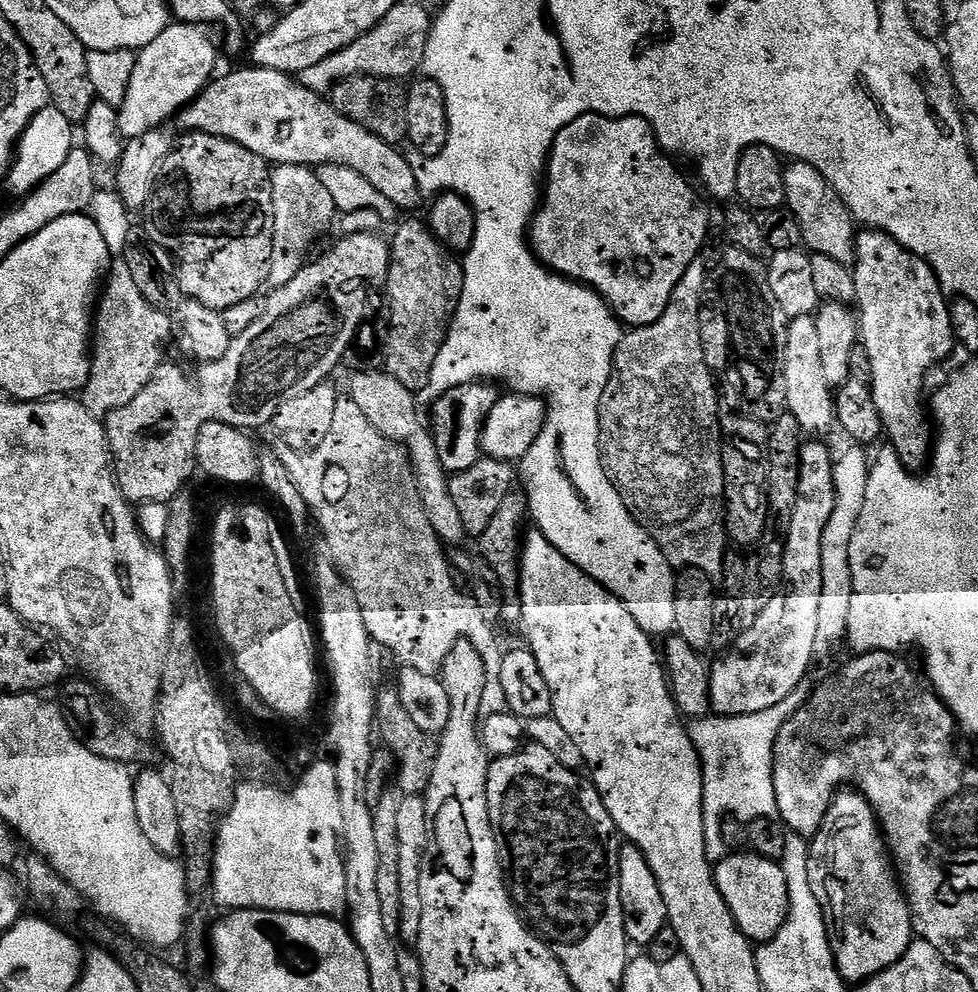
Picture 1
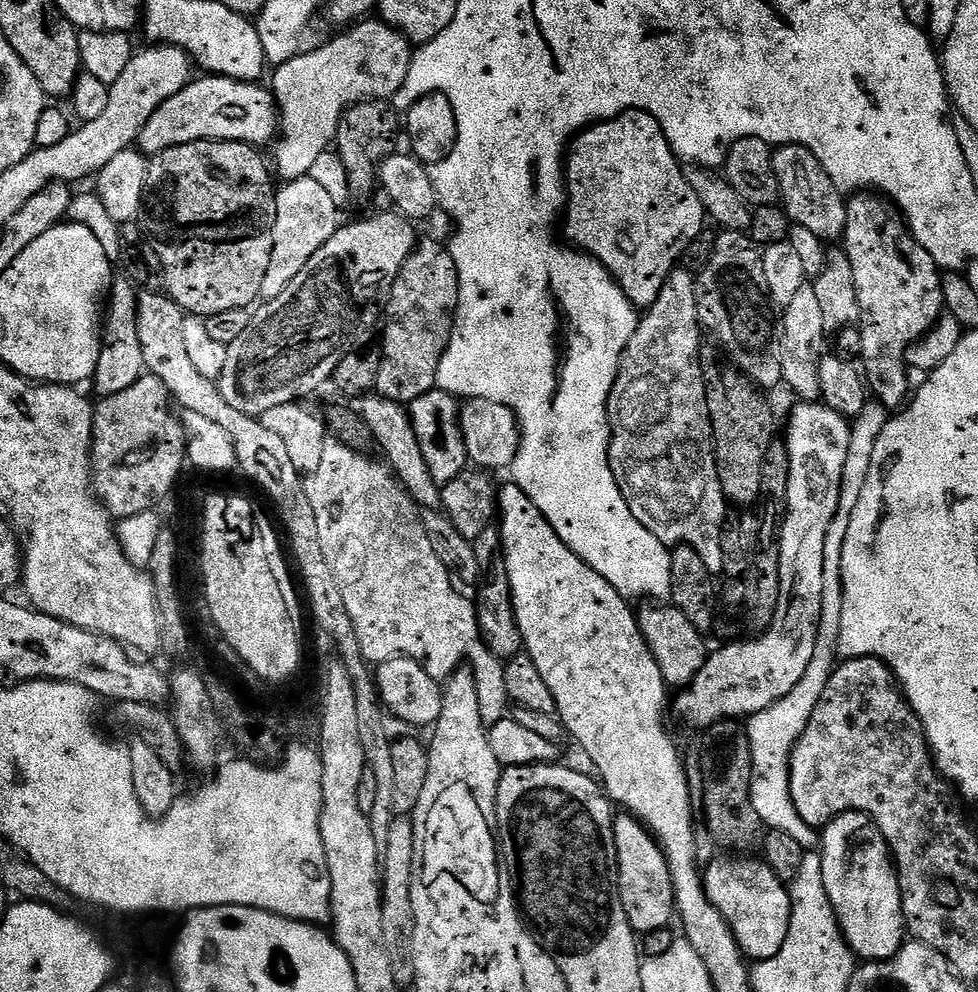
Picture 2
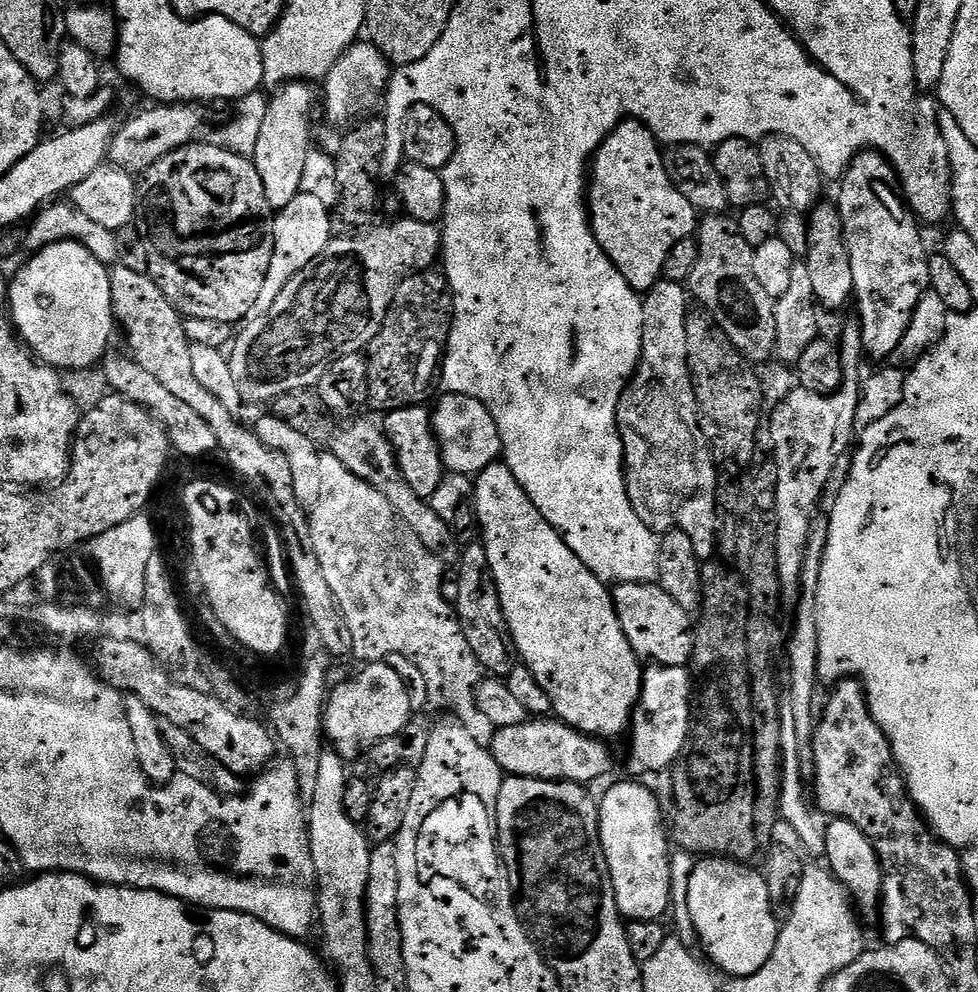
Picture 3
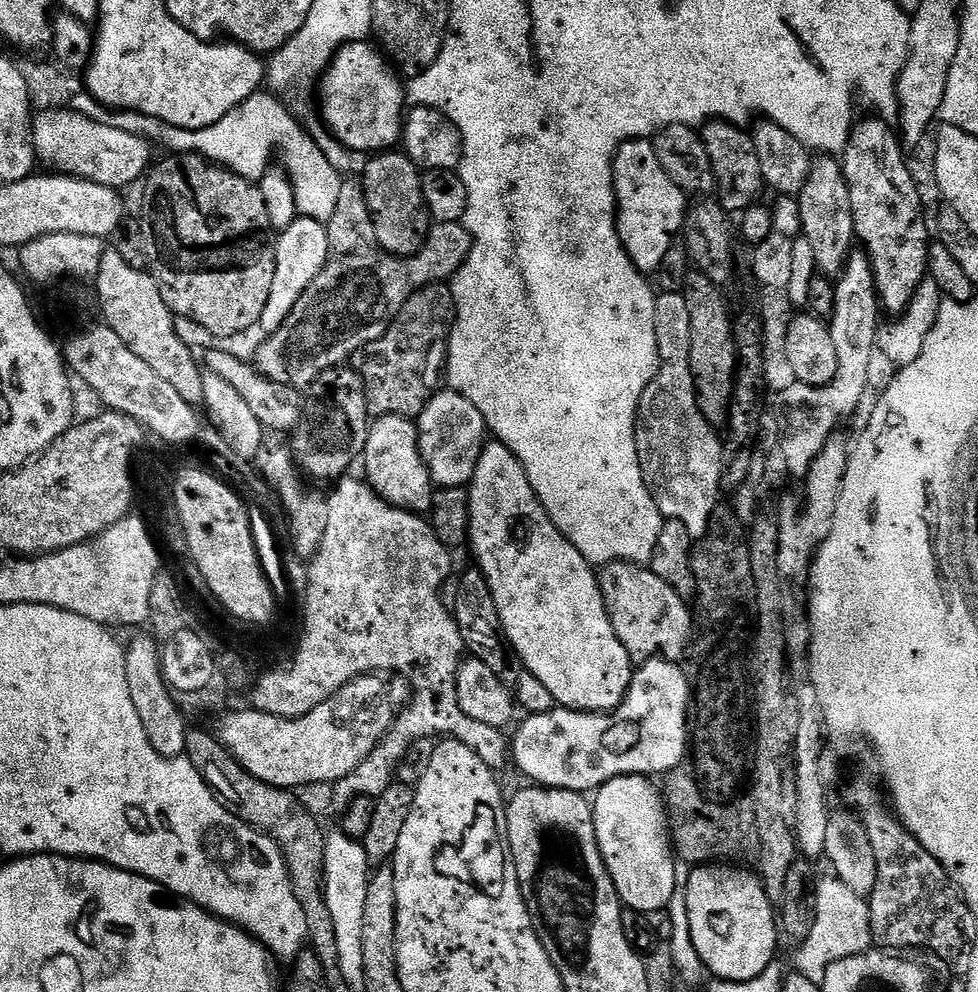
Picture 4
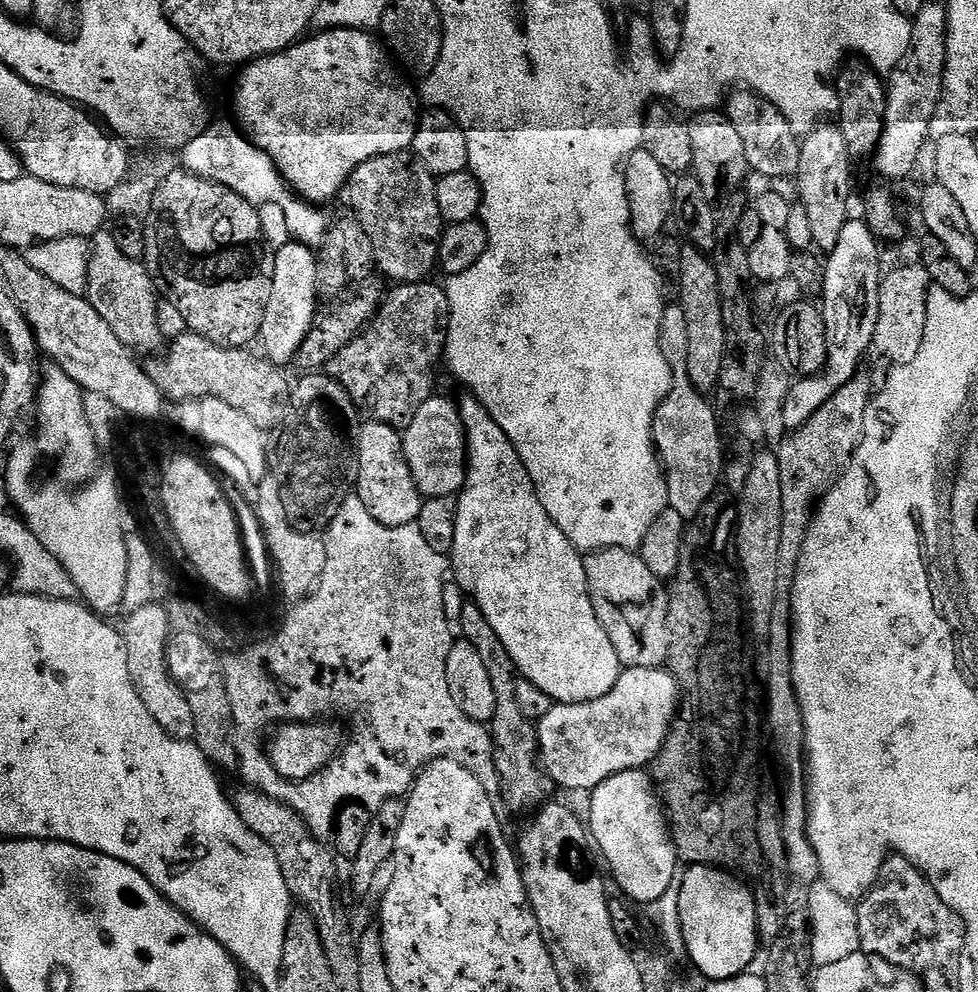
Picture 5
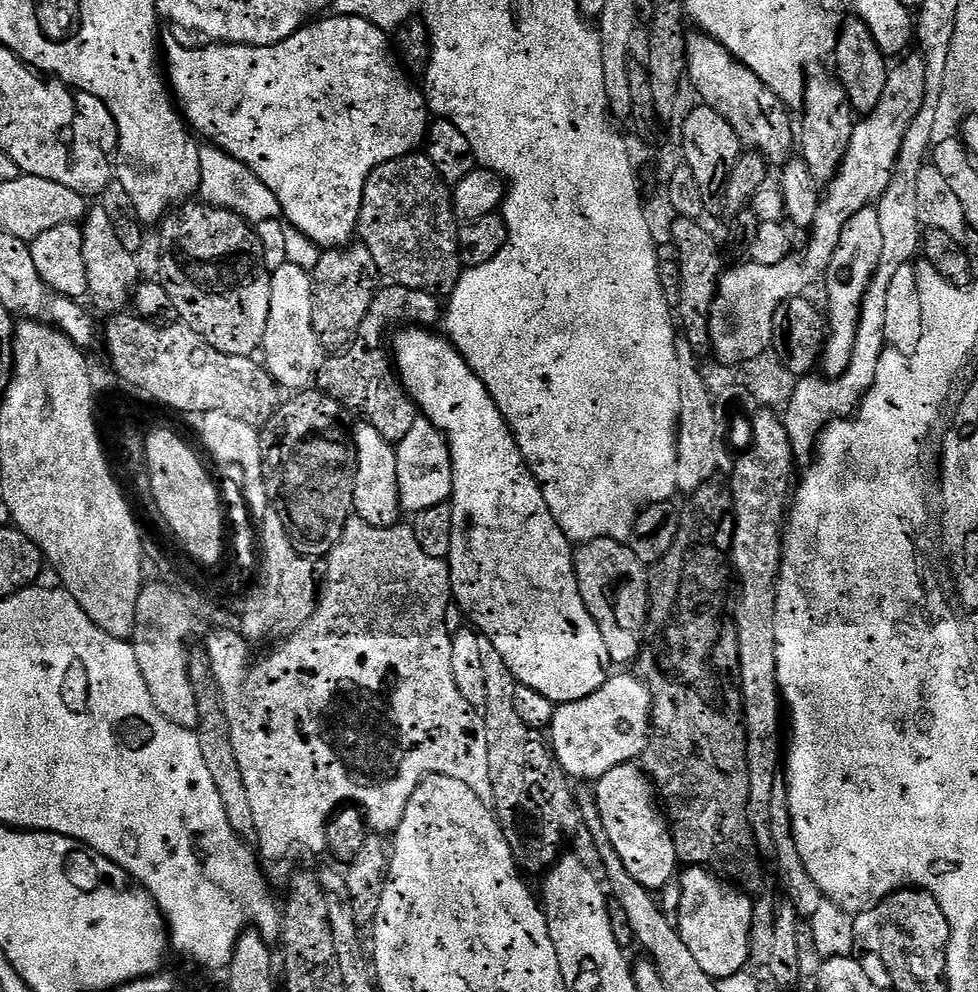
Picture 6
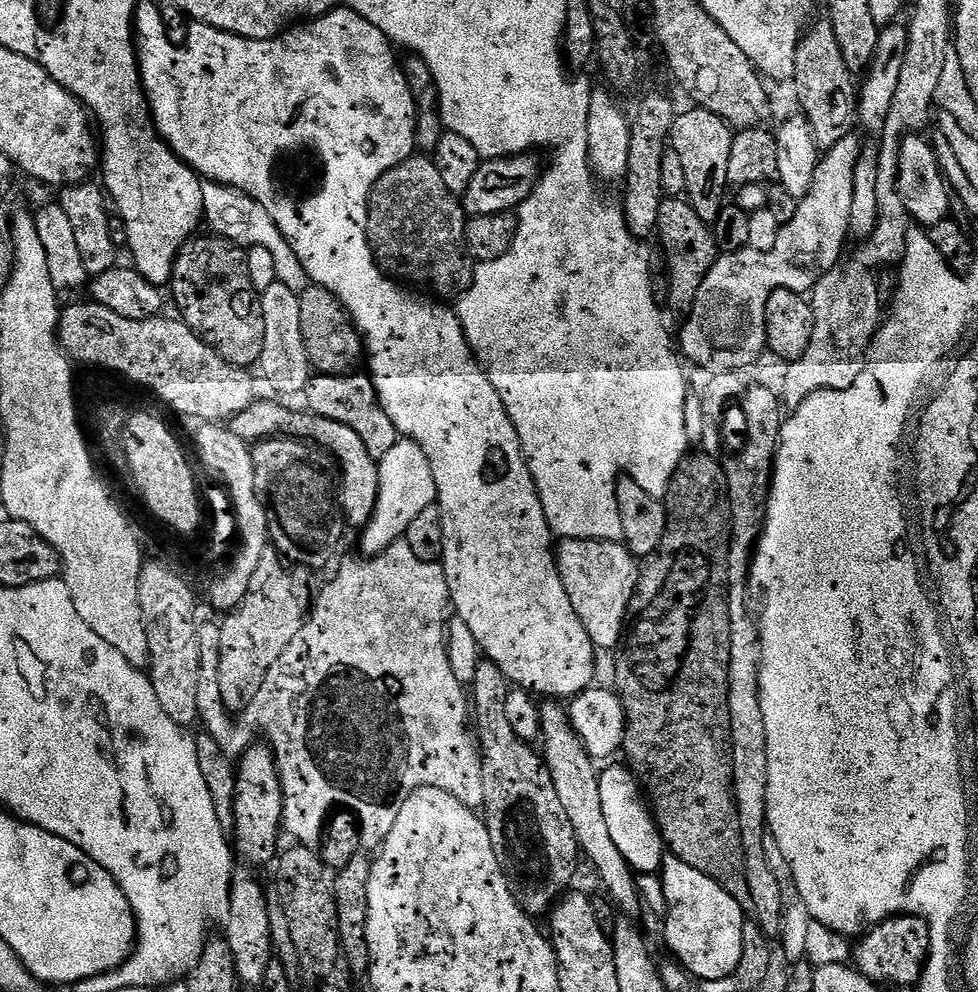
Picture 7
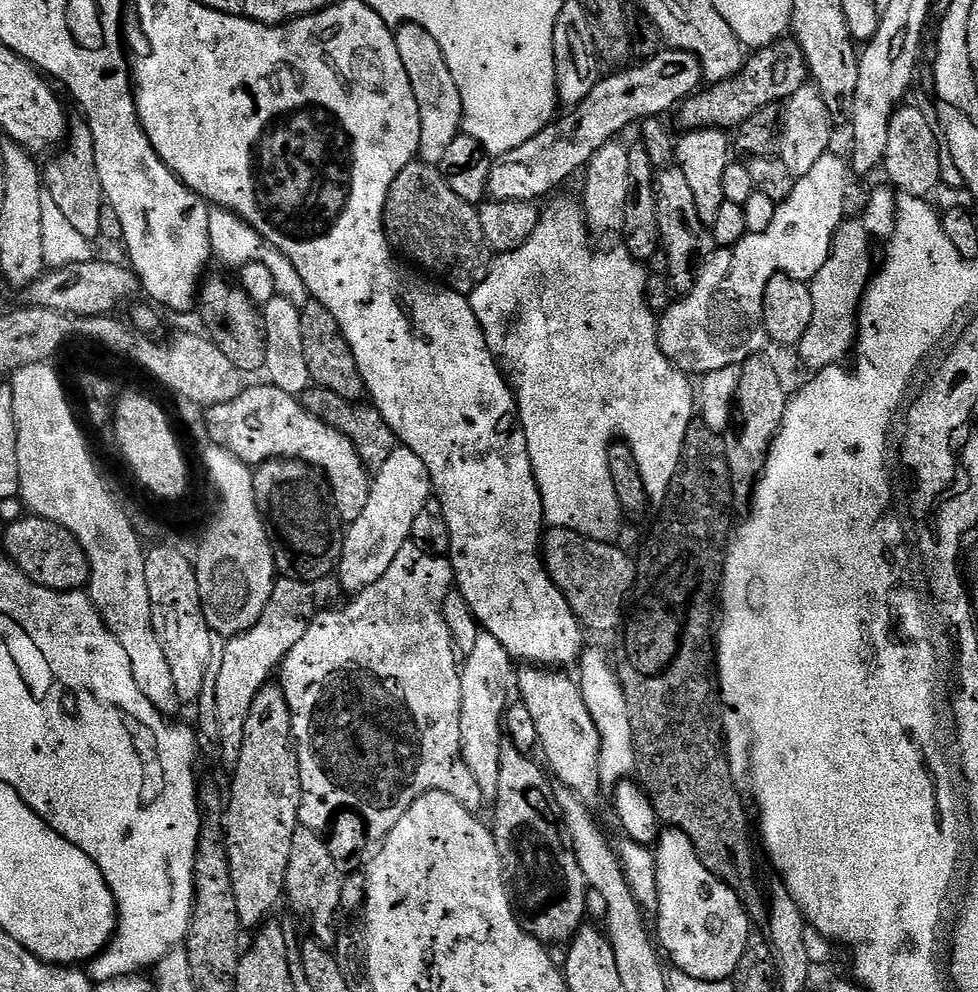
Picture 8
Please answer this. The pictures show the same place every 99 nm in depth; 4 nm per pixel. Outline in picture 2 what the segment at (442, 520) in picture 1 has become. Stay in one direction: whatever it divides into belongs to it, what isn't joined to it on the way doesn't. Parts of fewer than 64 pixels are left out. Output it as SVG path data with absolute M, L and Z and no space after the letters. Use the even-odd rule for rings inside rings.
M369 394L359 401L360 418L367 425L374 444L384 451L383 459L392 469L401 486L412 495L412 500L421 509L436 510L440 508L441 485L430 478L430 468L426 466L426 458L422 458L422 446L418 446L418 438L414 434L412 417L409 409L403 404L395 404L385 396Z

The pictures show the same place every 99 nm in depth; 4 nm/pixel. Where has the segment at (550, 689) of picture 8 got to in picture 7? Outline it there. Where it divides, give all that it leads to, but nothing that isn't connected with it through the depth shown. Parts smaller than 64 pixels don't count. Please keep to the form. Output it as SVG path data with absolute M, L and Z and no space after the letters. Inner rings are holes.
M544 702L540 704L540 735L542 737L542 755L548 772L554 782L554 790L558 790L558 798L570 817L576 837L580 843L580 851L590 863L596 867L608 896L621 908L623 915L635 917L635 912L642 908L640 892L637 888L637 877L629 868L626 858L622 858L622 850L614 846L614 838L610 838L610 830L606 826L606 814L602 814L602 790L600 789L600 772L595 768L593 757L588 755L579 734L572 729L569 713L560 702Z

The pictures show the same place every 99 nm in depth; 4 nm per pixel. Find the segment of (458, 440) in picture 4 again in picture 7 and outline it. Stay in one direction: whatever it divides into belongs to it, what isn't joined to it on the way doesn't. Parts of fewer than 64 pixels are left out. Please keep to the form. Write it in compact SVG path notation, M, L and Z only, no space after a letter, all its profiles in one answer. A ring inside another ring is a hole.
M407 438L397 439L397 444L392 444L388 449L383 449L384 457L381 455L378 460L380 469L380 492L376 496L376 508L372 516L363 525L364 537L360 540L360 548L365 557L371 558L380 552L385 552L391 544L397 543L407 533L410 522L422 514L422 510L433 507L437 503L436 483L434 482L434 470L422 450L415 442Z

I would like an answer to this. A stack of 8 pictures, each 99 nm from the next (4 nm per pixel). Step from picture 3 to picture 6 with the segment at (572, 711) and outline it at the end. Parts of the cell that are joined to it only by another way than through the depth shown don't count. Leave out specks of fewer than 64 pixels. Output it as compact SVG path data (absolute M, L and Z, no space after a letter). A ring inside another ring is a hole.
M408 326L397 331L396 344L394 336L394 367L399 375L400 383L404 385L404 391L412 399L412 403L422 413L423 419L430 421L438 431L444 433L448 440L448 449L452 455L452 513L454 514L454 538L450 542L450 554L448 555L448 568L452 571L452 599L469 616L471 627L481 636L490 638L498 654L510 666L510 674L514 674L517 684L525 684L530 690L538 690L550 702L557 706L569 704L575 700L586 698L594 694L608 681L610 675L610 661L606 650L606 638L602 638L602 630L594 622L590 610L586 610L586 602L582 602L582 594L578 590L578 578L576 577L576 562L574 559L574 544L566 538L566 534L558 526L554 514L550 514L550 506L546 506L546 498L540 489L540 483L534 478L534 474L524 461L522 450L516 441L516 433L506 422L506 418L498 410L490 390L470 370L470 366L462 358L462 354L452 345L452 341L443 335L435 336L435 331L424 326Z

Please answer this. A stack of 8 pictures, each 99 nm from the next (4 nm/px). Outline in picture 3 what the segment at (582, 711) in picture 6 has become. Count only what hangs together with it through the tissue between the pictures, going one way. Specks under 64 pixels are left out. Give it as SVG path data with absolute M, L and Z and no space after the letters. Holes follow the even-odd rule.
M652 666L644 673L640 702L630 725L632 760L644 772L671 769L681 759L689 743L694 727L694 680L688 677L688 671L687 667ZM532 718L518 726L506 726L499 729L498 745L500 752L495 753L498 766L509 776L525 776L539 780L569 780L571 784L591 785L591 780L604 776L612 768L612 756L603 739L589 736L577 728L571 728L559 718Z

